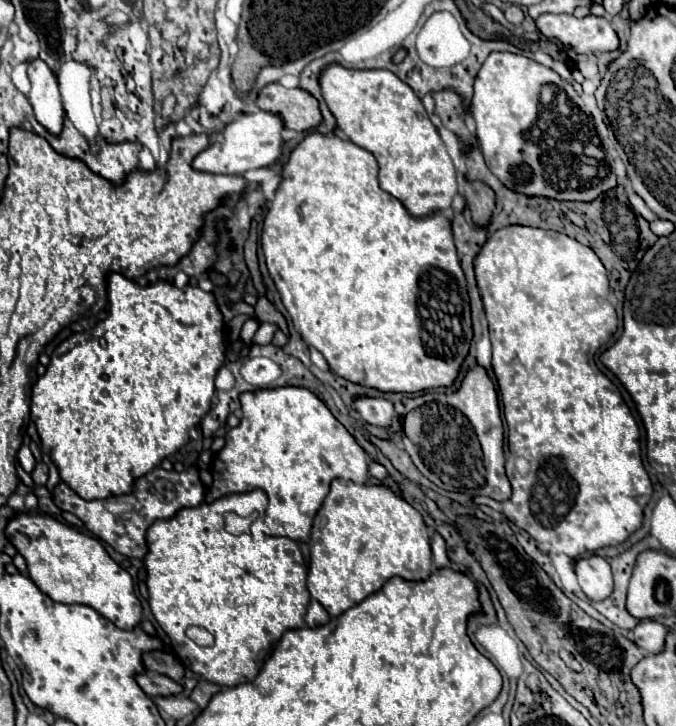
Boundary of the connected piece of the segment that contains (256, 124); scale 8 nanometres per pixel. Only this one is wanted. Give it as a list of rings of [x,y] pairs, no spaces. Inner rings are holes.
[[[254,112],[254,114],[240,114],[224,132],[220,132],[220,138],[214,140],[206,150],[202,150],[194,162],[192,168],[200,172],[210,174],[240,174],[252,168],[264,168],[278,160],[280,146],[282,146],[282,118],[268,114],[268,112]]]

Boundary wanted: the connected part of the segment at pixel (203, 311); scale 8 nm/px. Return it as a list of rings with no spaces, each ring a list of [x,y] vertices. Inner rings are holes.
[[[112,272],[108,276],[108,284],[110,284],[110,292],[108,292],[110,314],[108,314],[108,318],[104,322],[100,322],[94,330],[74,333],[68,340],[64,340],[54,350],[50,364],[46,368],[46,374],[32,388],[30,412],[32,412],[32,420],[36,422],[36,428],[38,428],[38,434],[42,440],[42,448],[44,448],[44,452],[48,450],[52,462],[58,466],[60,478],[84,500],[128,494],[132,490],[132,484],[136,478],[150,472],[156,464],[160,464],[166,456],[174,454],[188,440],[190,428],[196,426],[206,416],[206,412],[210,410],[212,396],[216,392],[214,378],[216,378],[216,372],[224,364],[224,350],[226,350],[226,344],[224,344],[226,324],[222,320],[222,312],[218,308],[216,296],[212,292],[204,292],[202,288],[198,288],[194,284],[188,284],[184,288],[176,288],[174,284],[168,284],[166,280],[158,280],[156,284],[148,284],[146,288],[142,288],[140,284],[136,284],[134,280],[130,280],[118,272]],[[102,374],[108,374],[106,382],[102,380]]]

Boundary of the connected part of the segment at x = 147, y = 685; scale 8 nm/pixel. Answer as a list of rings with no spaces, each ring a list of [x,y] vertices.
[[[140,674],[136,678],[136,682],[152,698],[182,694],[182,686],[178,682],[174,682],[174,680],[170,680],[168,676],[162,676],[162,674]]]

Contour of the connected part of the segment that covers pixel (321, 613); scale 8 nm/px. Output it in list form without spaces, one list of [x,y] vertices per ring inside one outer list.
[[[312,600],[310,608],[308,608],[308,614],[306,614],[306,624],[310,628],[314,628],[314,626],[320,626],[320,624],[326,624],[328,620],[330,620],[330,614],[326,612],[326,608],[320,602]]]

